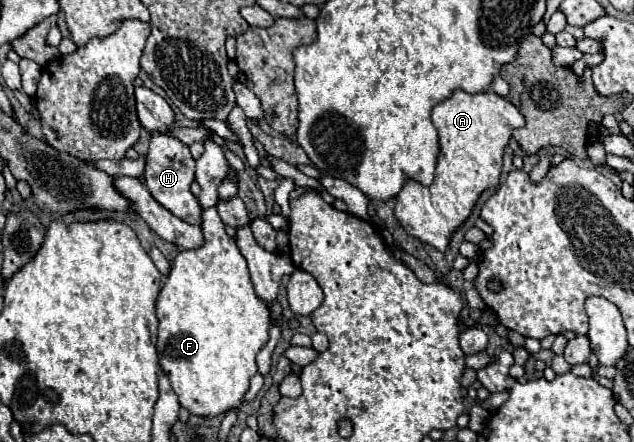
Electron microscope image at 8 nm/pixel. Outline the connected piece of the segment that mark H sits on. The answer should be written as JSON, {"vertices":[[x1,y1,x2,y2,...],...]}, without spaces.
{"vertices":[[152,134,150,148,146,154,146,170,144,170,144,184,148,186,150,194,174,216,186,220,188,224,200,224,202,208,190,192,190,184,194,182,194,158,184,142,168,134]]}

